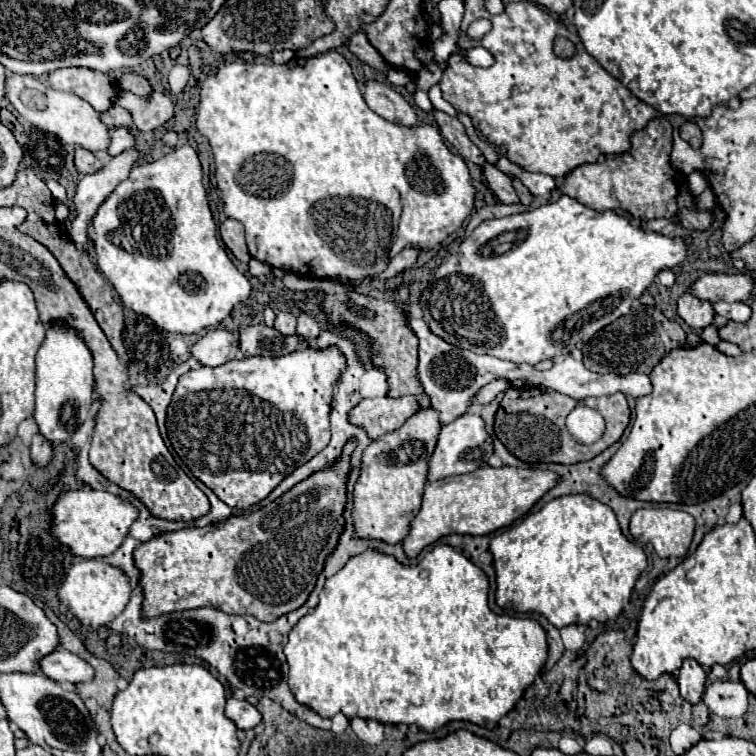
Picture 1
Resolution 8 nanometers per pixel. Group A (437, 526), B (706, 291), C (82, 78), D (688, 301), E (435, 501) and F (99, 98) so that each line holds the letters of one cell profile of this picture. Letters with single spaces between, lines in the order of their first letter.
A E
B
C F
D

